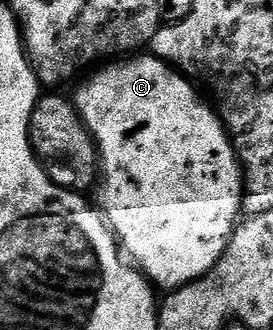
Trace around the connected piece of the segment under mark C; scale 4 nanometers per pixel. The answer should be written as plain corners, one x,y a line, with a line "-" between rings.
135,54
95,71
76,90
73,103
95,138
101,165
98,207
122,251
132,256
138,271
156,289
183,288
217,266
241,223
245,181
239,154
218,111
195,93
192,81
164,60
150,54

